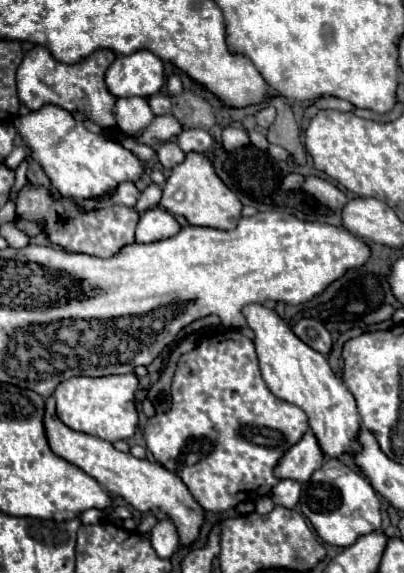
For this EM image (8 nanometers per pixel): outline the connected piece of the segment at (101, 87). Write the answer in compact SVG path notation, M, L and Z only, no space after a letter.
M43 46L31 48L17 72L17 92L21 104L25 104L29 110L41 110L47 104L65 108L69 112L77 110L89 120L93 120L101 128L115 128L115 118L113 118L113 106L115 106L115 96L107 92L107 86L103 82L105 72L109 64L115 60L115 52L111 50L97 50L91 56L87 56L83 62L77 64L63 64L53 60L51 52Z

